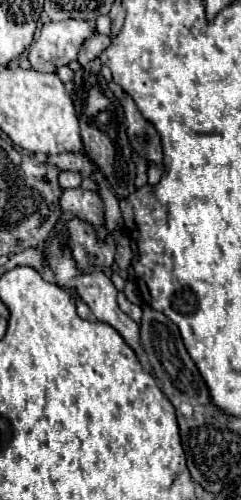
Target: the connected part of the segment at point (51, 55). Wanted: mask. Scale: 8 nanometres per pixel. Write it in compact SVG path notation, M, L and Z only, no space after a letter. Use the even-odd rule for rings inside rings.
M85 20L45 22L41 36L29 46L29 62L37 72L57 72L59 66L77 58L77 48L93 36L95 30Z

